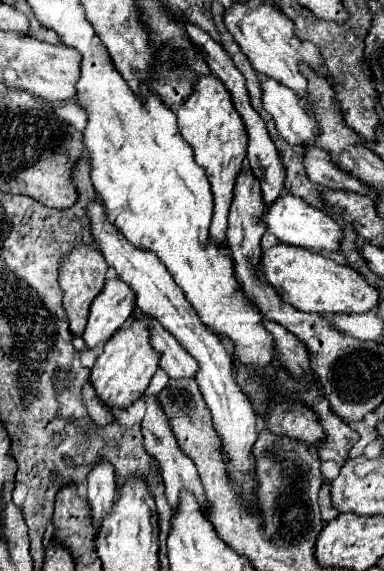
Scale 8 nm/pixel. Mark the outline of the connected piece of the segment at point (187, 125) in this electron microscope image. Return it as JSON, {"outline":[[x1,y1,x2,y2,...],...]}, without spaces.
{"outline":[[201,74,195,84,191,96,179,106,177,122,181,128,183,138,193,148,195,160,199,166,205,168,211,192,215,198,215,214,211,222,211,240,223,242,227,230,227,212,233,200,233,184,243,170,243,160,247,156,247,130,237,114,229,90,215,74]]}

